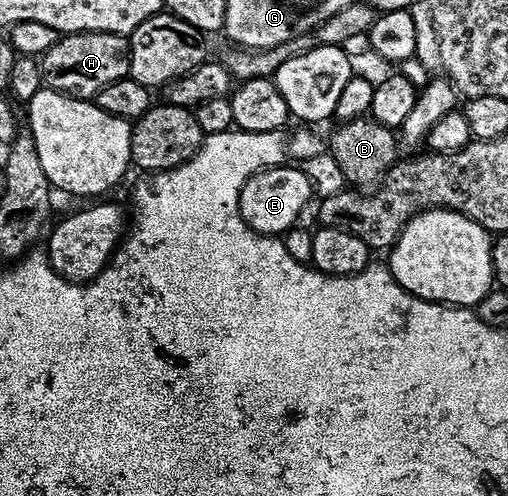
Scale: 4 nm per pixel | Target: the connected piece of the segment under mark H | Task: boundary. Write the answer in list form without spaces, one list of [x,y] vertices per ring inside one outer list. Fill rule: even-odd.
[[[78,32],[65,34],[39,59],[40,76],[45,87],[70,97],[92,100],[106,84],[129,77],[128,48],[125,35],[110,32]]]

